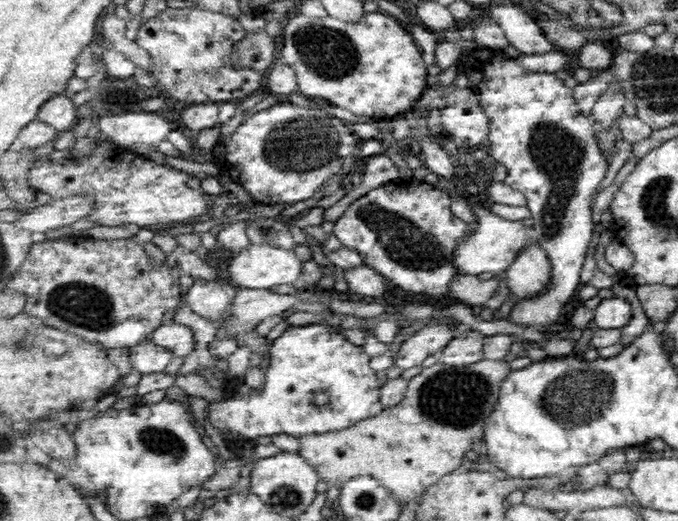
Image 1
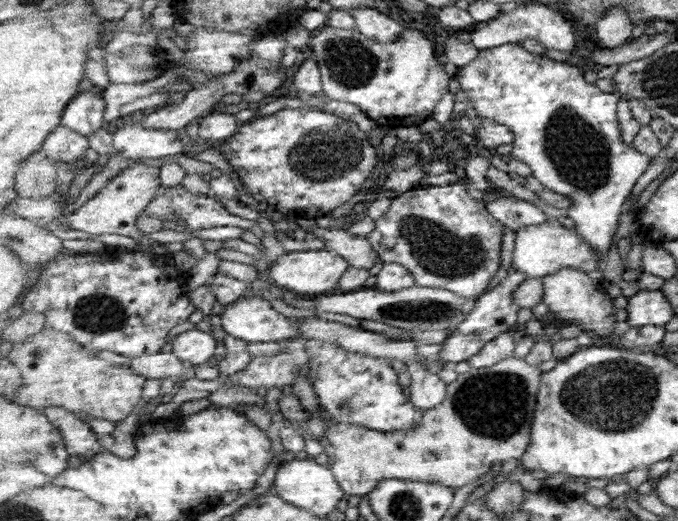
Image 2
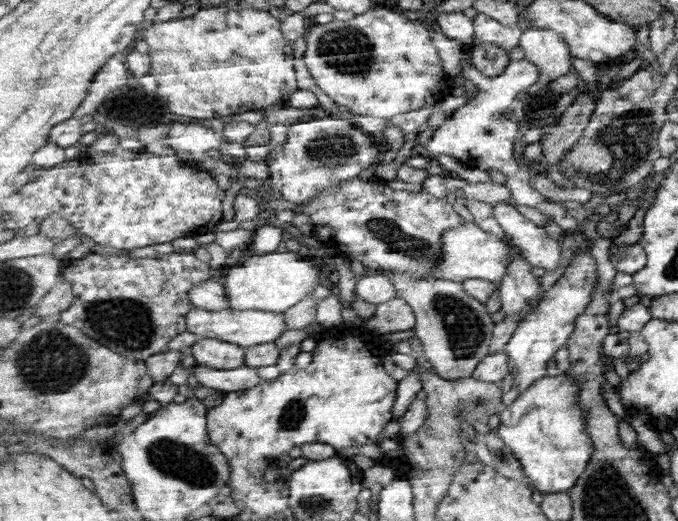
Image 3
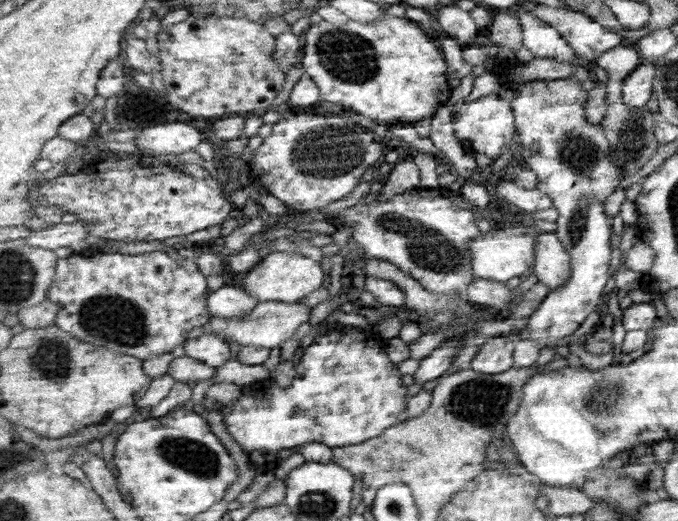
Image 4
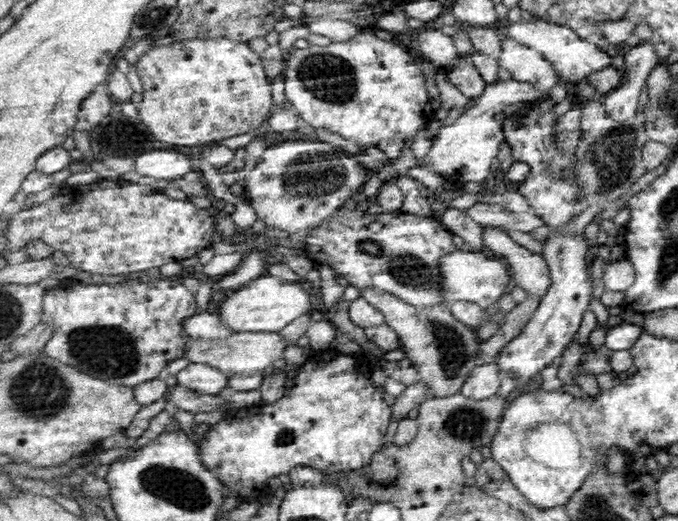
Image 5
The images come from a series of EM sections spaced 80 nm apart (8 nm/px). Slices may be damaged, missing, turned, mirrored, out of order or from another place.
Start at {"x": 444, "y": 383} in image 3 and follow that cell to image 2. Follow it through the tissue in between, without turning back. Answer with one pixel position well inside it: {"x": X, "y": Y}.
{"x": 488, "y": 418}

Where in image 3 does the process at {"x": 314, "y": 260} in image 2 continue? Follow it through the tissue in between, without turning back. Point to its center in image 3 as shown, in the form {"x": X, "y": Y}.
{"x": 272, "y": 282}

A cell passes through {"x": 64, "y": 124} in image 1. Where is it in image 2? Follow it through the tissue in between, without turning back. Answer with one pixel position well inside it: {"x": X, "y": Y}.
{"x": 86, "y": 113}

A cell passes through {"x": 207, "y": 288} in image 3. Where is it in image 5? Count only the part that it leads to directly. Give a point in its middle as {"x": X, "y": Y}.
{"x": 207, "y": 326}

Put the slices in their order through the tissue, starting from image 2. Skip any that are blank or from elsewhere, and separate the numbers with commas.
2, 1, 4, 5, 3

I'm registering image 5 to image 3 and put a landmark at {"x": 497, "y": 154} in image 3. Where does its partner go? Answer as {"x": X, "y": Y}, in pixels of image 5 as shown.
{"x": 481, "y": 175}

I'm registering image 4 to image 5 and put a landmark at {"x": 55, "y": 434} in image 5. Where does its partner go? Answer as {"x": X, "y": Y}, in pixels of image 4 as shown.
{"x": 66, "y": 404}

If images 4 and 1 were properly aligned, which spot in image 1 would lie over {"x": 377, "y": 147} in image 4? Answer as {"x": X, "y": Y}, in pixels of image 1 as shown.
{"x": 353, "y": 140}

